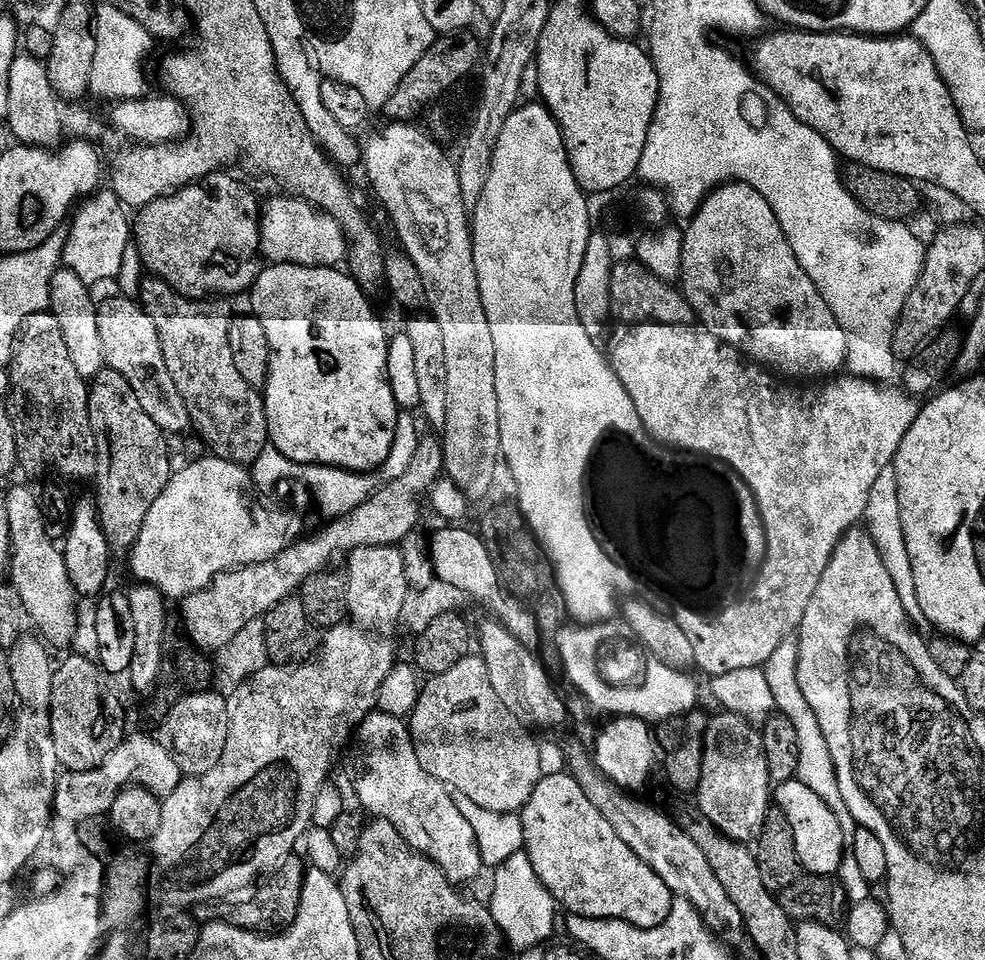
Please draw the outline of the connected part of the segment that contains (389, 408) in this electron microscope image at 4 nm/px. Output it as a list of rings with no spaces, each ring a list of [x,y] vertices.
[[[272,264],[261,271],[260,277],[250,289],[252,296],[251,315],[257,316],[266,329],[266,342],[270,342],[270,362],[268,363],[268,383],[262,389],[264,409],[268,419],[268,439],[271,447],[277,448],[286,458],[296,464],[319,464],[326,468],[338,468],[346,472],[368,474],[383,469],[396,441],[396,427],[402,415],[394,402],[394,390],[388,381],[388,342],[390,332],[384,329],[382,321],[376,317],[372,304],[363,287],[352,279],[347,271],[339,267],[307,268],[297,264]]]

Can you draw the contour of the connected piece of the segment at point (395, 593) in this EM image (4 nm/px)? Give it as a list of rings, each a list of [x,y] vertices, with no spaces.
[[[366,546],[353,552],[346,561],[346,575],[348,577],[348,616],[353,625],[359,626],[365,633],[380,634],[388,632],[399,625],[401,616],[405,615],[408,604],[408,579],[404,565],[404,553],[396,546]]]

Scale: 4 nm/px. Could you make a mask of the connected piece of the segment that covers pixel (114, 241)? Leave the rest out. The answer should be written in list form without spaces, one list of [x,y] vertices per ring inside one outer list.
[[[111,190],[97,191],[80,205],[82,206],[76,221],[70,224],[62,264],[65,269],[78,274],[84,284],[95,286],[103,280],[114,279],[123,270],[128,248],[130,252],[134,228],[130,223],[129,213]]]

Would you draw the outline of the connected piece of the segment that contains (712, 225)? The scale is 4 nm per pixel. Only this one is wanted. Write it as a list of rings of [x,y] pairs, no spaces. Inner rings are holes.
[[[729,182],[708,195],[689,224],[682,250],[682,291],[703,327],[749,361],[777,373],[828,378],[845,367],[849,335],[834,318],[818,286],[802,270],[770,202],[758,190]]]

